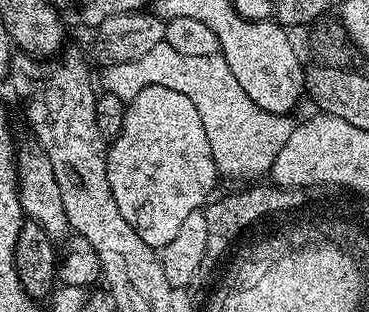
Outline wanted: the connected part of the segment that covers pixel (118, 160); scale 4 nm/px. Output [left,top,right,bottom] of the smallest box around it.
[105,86,219,250]

